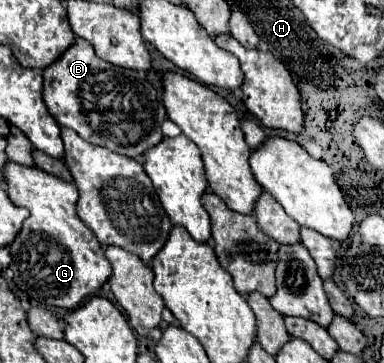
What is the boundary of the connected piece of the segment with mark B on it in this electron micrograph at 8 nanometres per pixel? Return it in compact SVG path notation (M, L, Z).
M78 37L52 65L44 69L42 97L52 117L62 127L74 129L84 141L108 147L126 157L140 157L164 137L160 123L166 119L166 113L160 95L158 71L132 71L108 65L104 59L96 57L88 41Z

